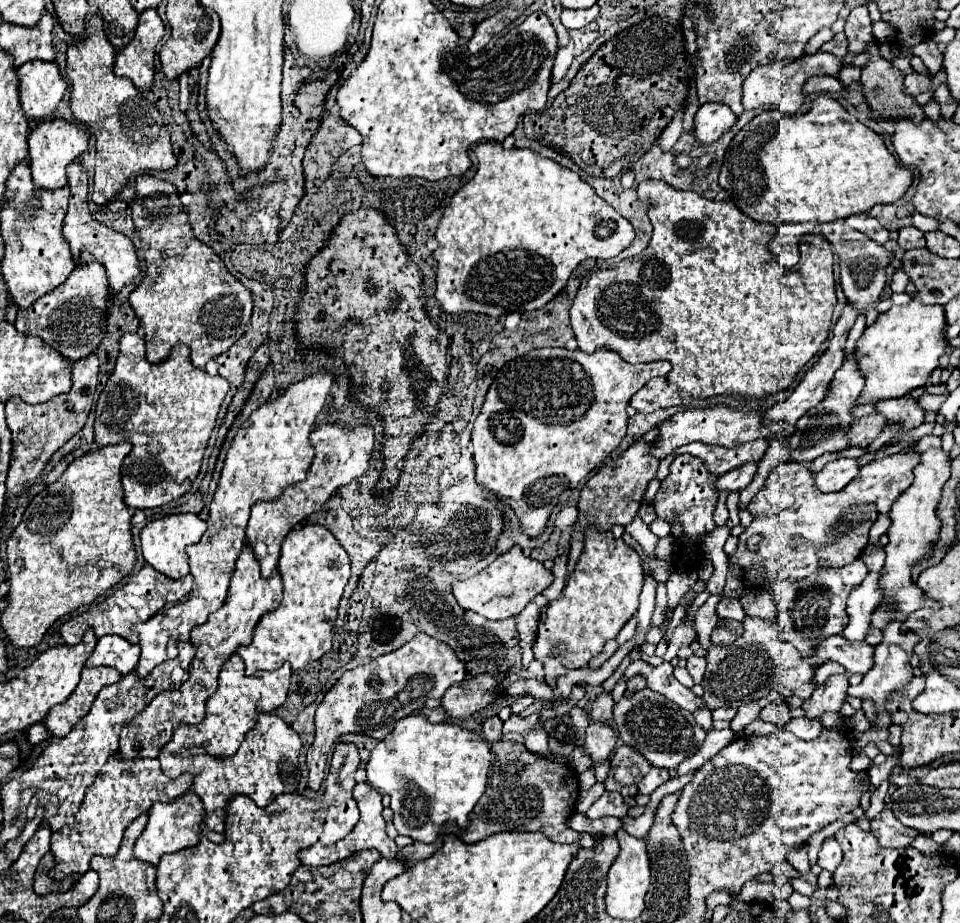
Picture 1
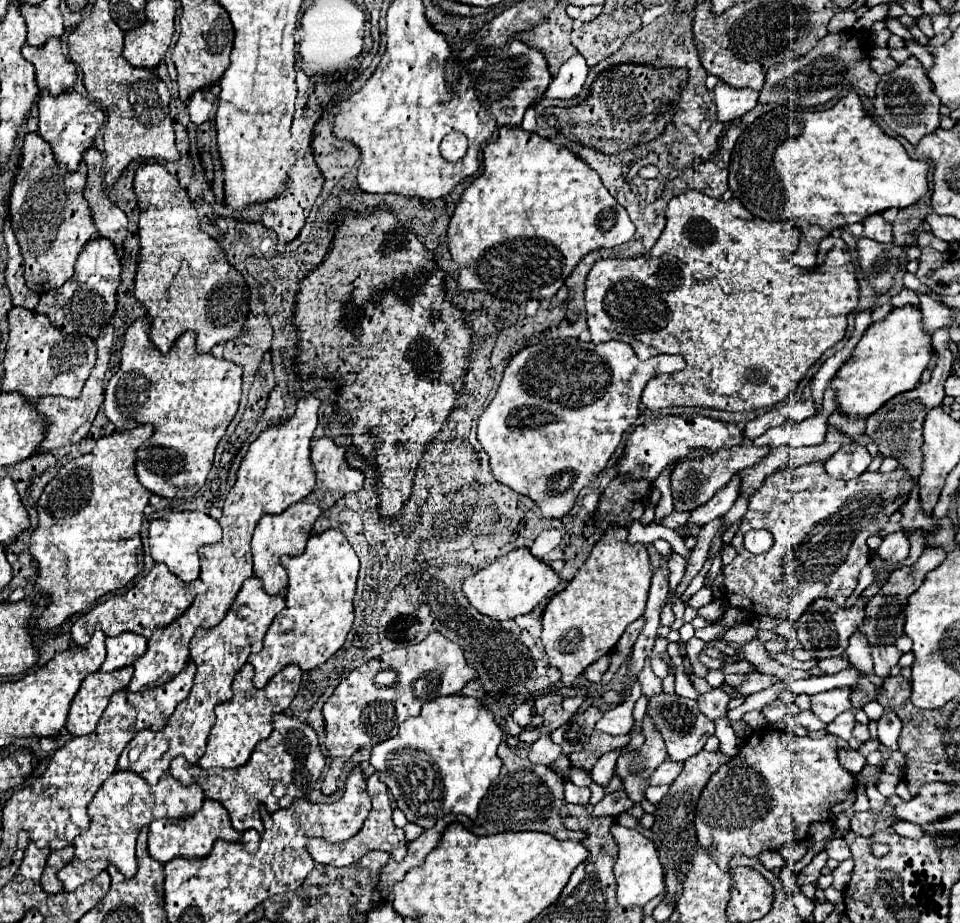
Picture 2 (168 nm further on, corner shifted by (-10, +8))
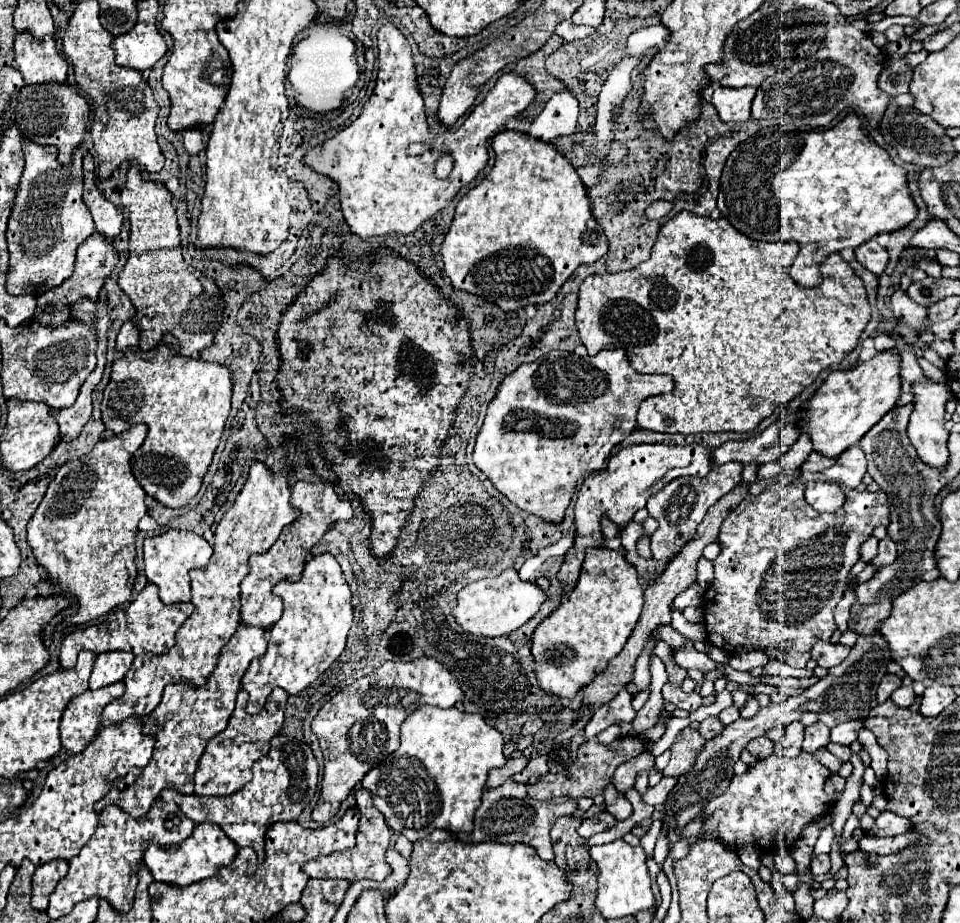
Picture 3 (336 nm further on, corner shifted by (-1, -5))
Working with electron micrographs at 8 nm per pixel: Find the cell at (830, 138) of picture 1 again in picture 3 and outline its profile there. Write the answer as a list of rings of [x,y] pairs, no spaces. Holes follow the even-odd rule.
[[[856,113],[846,115],[836,127],[828,131],[760,131],[746,139],[742,145],[738,145],[738,149],[734,149],[734,153],[730,153],[724,165],[720,177],[718,209],[732,227],[750,239],[800,243],[800,251],[790,269],[792,279],[800,287],[816,287],[822,283],[820,265],[830,254],[838,253],[846,247],[856,249],[880,233],[898,231],[918,215],[918,209],[908,191],[906,171],[894,165],[890,155],[864,133],[862,121]],[[772,189],[782,209],[772,209]]]

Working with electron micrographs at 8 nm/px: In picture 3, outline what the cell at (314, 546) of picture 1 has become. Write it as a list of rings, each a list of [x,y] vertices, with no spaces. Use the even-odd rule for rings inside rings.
[[[328,553],[308,561],[300,581],[280,581],[274,593],[282,597],[284,613],[270,629],[266,655],[252,661],[242,677],[242,689],[250,695],[248,713],[260,713],[274,687],[282,687],[288,695],[296,695],[316,681],[344,651],[346,635],[354,619],[350,587],[344,581],[338,561]]]

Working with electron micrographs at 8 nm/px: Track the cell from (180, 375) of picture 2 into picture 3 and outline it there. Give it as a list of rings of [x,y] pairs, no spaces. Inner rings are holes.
[[[132,321],[122,323],[116,339],[110,383],[106,385],[104,399],[102,399],[102,421],[106,429],[110,429],[112,433],[124,431],[136,423],[148,425],[148,437],[142,443],[142,447],[134,453],[132,473],[150,497],[158,499],[160,503],[172,509],[184,507],[200,491],[202,477],[208,471],[212,463],[212,455],[222,437],[224,423],[230,413],[230,397],[232,397],[232,379],[226,367],[202,359],[182,357],[178,349],[180,343],[172,337],[172,333],[166,333],[156,347],[152,347],[150,351],[142,351],[138,347],[136,325]]]

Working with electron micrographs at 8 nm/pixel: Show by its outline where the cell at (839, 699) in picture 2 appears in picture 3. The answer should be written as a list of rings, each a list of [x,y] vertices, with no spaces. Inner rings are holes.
[[[816,723],[816,725],[806,727],[806,737],[804,737],[802,751],[814,753],[818,749],[824,749],[828,743],[830,743],[830,729],[824,723]]]

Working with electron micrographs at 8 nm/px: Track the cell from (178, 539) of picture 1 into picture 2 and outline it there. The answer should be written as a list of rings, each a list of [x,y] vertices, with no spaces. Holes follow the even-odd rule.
[[[169,512],[157,518],[149,526],[149,546],[155,562],[163,562],[173,574],[185,582],[193,582],[199,576],[199,548],[221,538],[221,526],[205,512]]]

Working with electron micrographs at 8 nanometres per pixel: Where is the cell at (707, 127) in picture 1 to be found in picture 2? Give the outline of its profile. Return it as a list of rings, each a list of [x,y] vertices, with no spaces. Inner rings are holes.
[[[719,82],[713,90],[713,96],[715,96],[713,100],[717,106],[719,122],[731,122],[731,120],[741,118],[749,110],[753,110],[759,94],[751,92],[751,90],[737,90],[737,88],[731,88],[731,86]]]

